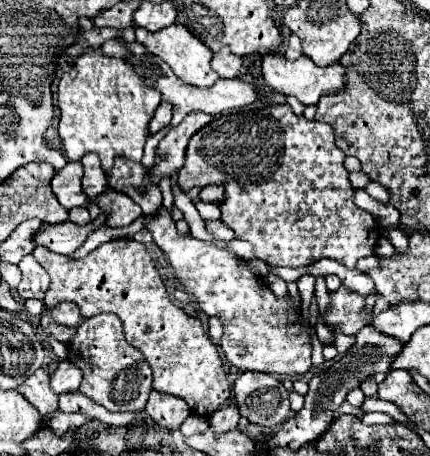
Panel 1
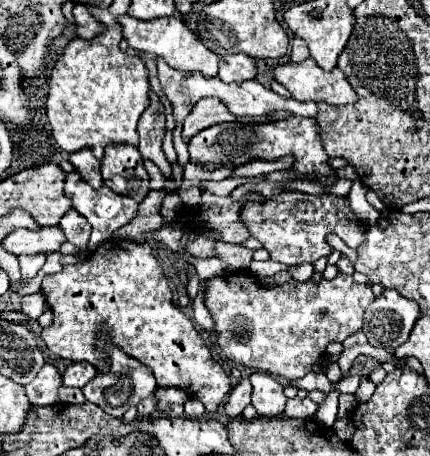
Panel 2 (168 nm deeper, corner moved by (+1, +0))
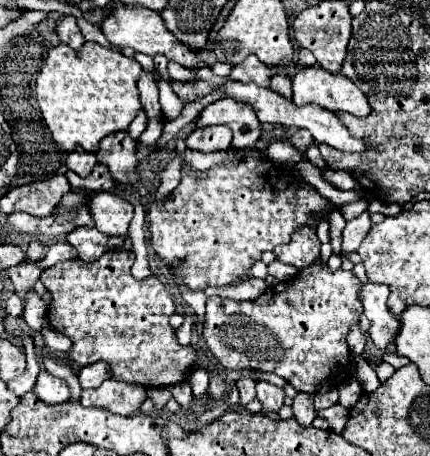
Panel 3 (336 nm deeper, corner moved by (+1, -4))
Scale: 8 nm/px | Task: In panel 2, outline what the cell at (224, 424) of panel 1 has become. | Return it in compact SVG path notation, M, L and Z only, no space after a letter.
M245 378L245 380L241 380L241 382L231 390L231 394L229 394L227 402L225 402L225 414L227 414L229 418L239 418L241 412L243 412L243 408L245 408L249 402L251 402L251 384L249 384L249 380Z

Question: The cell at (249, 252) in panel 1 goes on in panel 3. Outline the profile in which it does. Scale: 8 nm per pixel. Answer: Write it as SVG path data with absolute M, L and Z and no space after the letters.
M275 260L275 262L269 266L269 274L283 282L283 280L287 280L287 278L293 278L293 276L297 274L297 270L295 270L293 266L289 266L289 264L283 264L283 262Z

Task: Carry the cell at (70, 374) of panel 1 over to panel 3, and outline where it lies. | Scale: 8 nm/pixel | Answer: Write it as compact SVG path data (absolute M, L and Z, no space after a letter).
M95 362L81 368L79 372L79 382L83 388L99 388L107 378L113 378L113 374L109 372L109 364L105 362Z

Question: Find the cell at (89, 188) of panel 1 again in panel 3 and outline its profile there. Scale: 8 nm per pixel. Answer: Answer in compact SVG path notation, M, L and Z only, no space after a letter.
M75 148L75 150L69 152L69 156L67 156L67 166L69 166L75 174L79 174L79 176L83 176L83 178L91 174L91 170L93 170L95 164L97 164L95 154L93 154L93 152L85 152L83 148Z

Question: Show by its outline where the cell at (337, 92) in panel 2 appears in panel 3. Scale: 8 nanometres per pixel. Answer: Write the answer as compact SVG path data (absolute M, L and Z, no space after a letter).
M319 66L303 68L293 76L293 102L297 106L317 104L331 112L369 116L371 104L361 88L343 74L331 74Z

